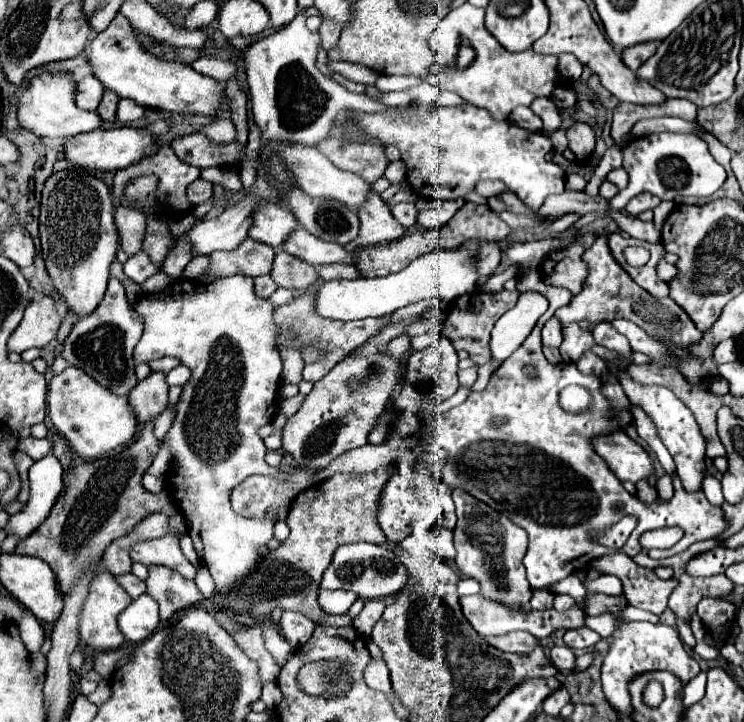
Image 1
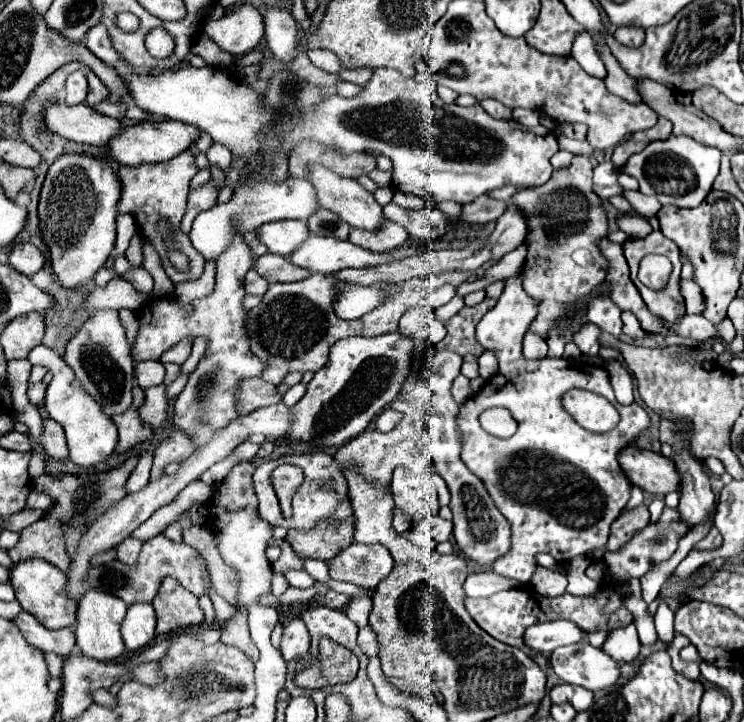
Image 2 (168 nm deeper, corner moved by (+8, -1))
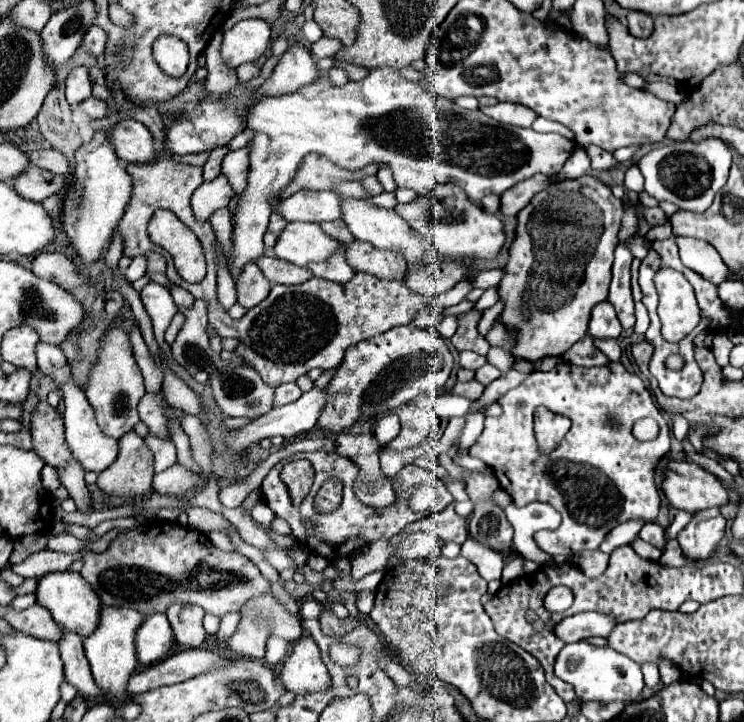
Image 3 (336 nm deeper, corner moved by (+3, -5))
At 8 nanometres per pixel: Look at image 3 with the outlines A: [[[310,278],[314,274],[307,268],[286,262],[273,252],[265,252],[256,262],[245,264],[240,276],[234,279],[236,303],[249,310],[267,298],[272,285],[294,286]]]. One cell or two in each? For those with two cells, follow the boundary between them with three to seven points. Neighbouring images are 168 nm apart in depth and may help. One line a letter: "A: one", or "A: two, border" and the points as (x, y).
A: two, border (256, 262), (257, 267), (271, 285)

